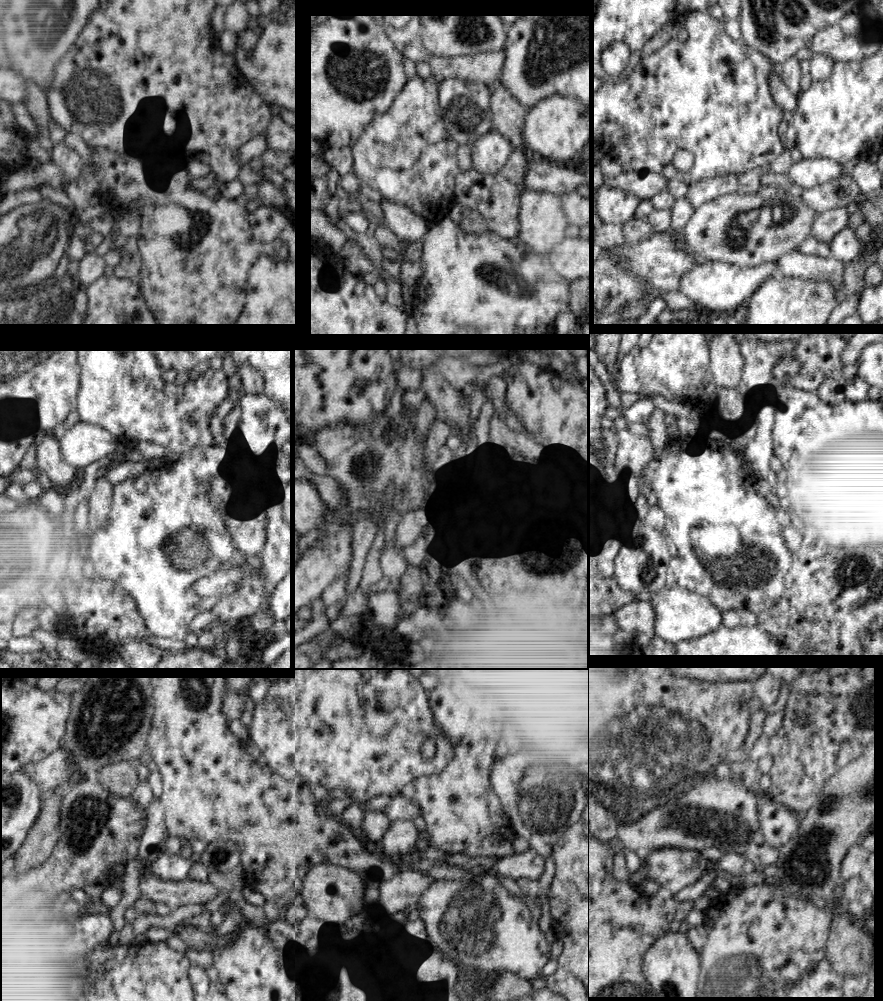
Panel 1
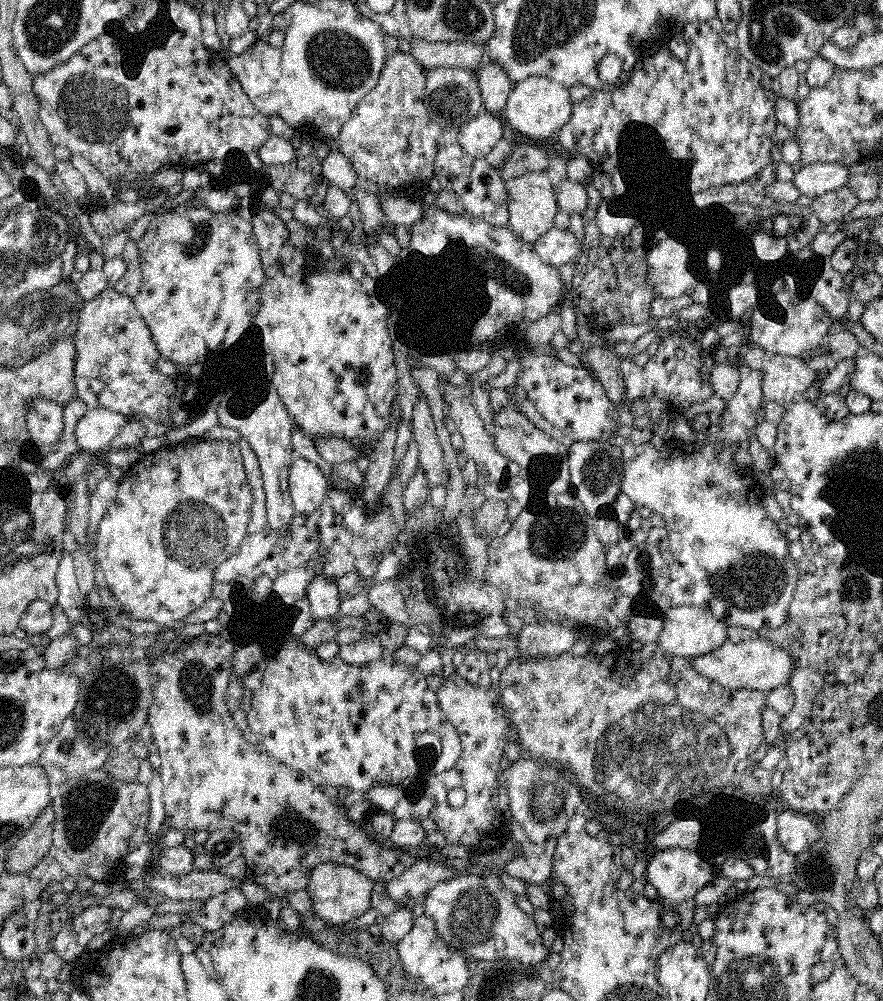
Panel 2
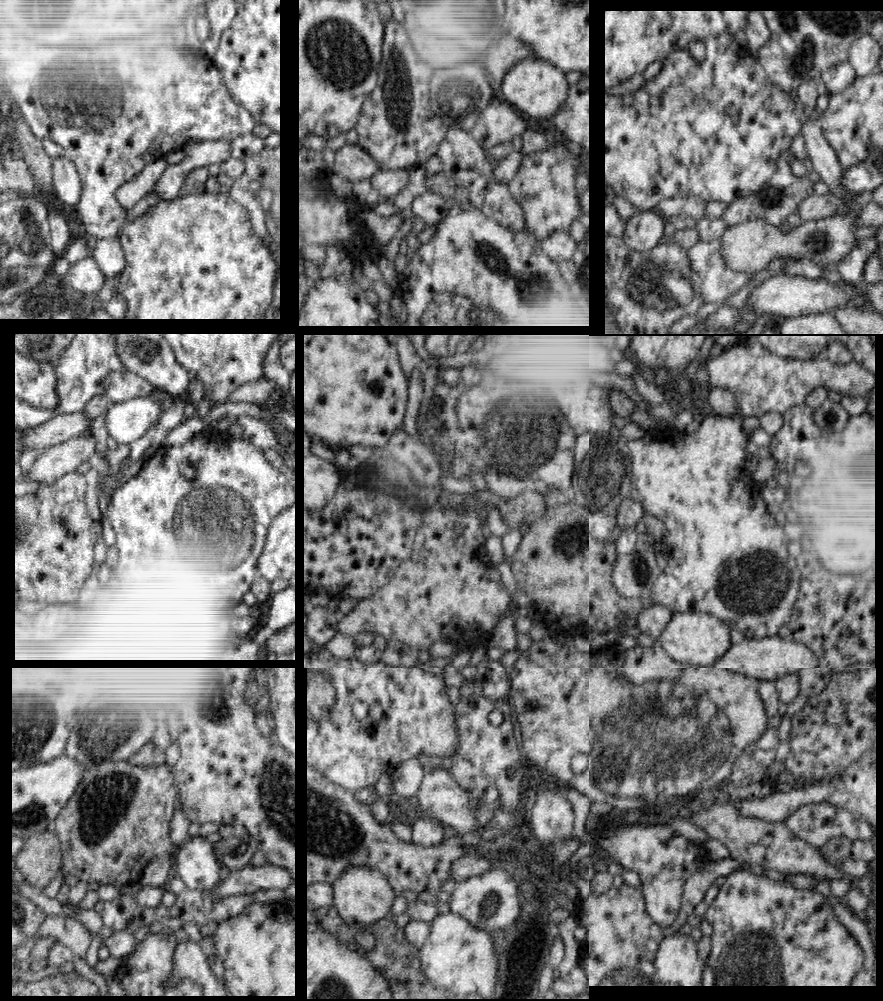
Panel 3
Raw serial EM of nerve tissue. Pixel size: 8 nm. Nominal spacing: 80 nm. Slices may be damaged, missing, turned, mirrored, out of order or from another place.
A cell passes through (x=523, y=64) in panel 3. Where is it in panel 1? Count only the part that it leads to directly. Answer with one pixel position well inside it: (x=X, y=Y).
(x=559, y=128)

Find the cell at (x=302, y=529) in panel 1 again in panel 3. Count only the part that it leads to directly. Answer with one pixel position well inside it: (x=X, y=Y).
(x=315, y=481)

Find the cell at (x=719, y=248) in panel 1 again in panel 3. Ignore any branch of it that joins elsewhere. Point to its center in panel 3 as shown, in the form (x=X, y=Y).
(x=750, y=247)

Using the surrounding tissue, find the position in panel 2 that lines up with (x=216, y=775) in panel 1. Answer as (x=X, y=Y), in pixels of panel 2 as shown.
(x=214, y=765)

